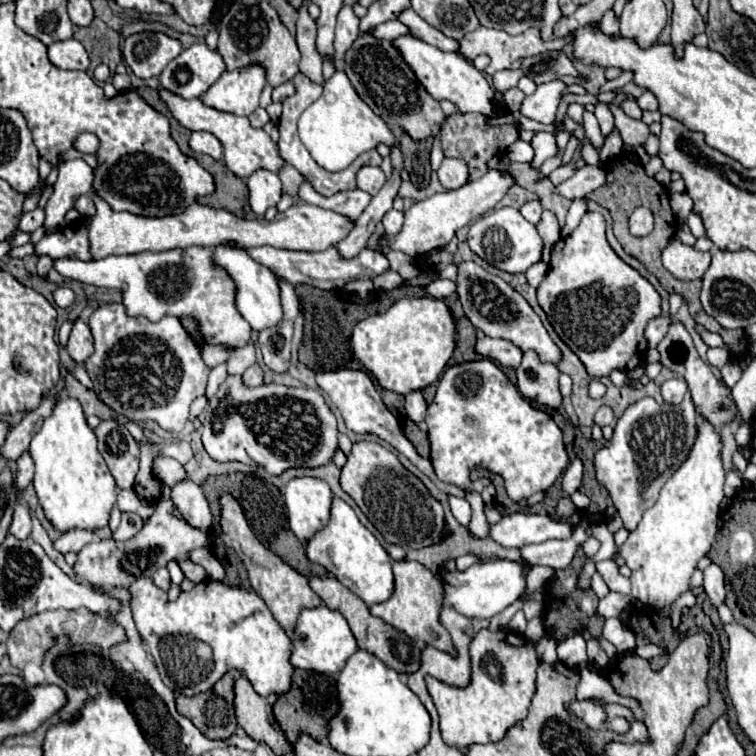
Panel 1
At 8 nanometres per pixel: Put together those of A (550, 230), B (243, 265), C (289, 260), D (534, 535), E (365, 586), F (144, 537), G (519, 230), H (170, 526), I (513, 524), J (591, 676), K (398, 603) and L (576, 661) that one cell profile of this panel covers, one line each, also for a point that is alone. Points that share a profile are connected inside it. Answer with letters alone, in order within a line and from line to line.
A
B
C
D I
E
F H
G
J
K
L

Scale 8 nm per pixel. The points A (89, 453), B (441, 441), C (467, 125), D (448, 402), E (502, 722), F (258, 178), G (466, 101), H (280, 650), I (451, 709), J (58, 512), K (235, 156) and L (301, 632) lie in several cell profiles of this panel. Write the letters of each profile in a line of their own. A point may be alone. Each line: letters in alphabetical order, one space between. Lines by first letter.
A J
B D
C
E I
F
G
H
K
L

